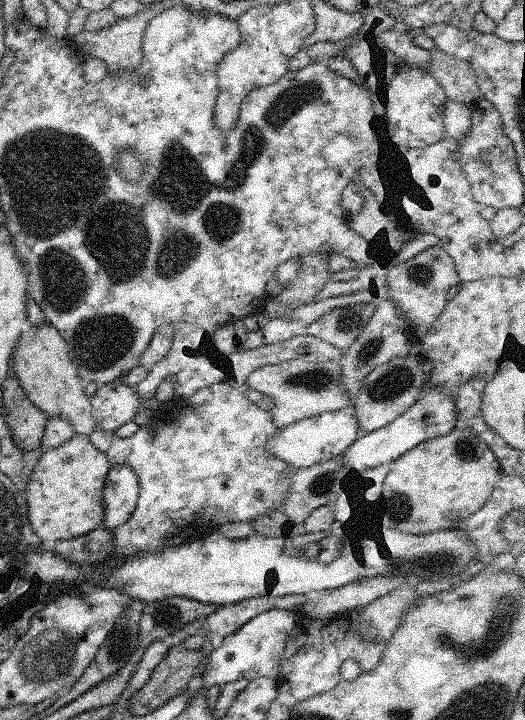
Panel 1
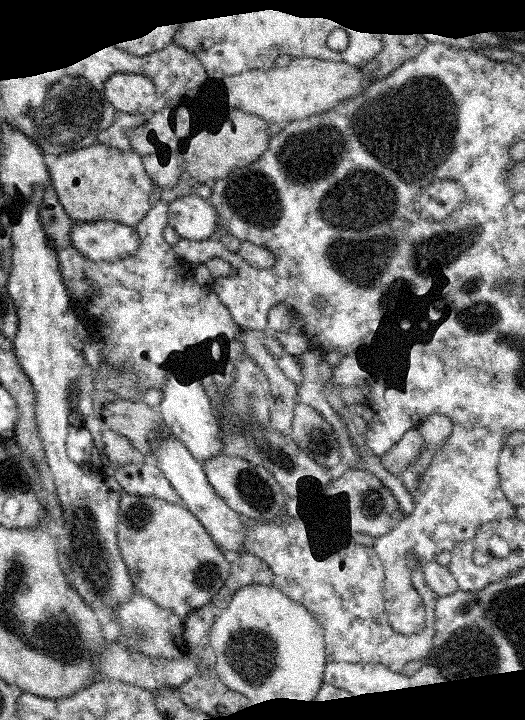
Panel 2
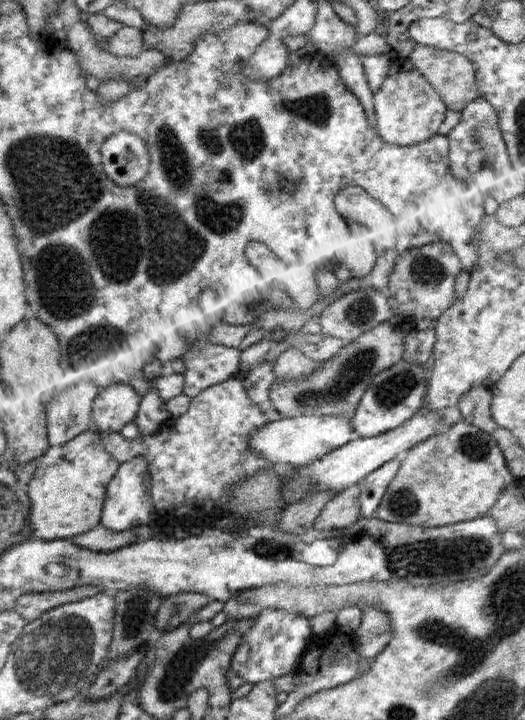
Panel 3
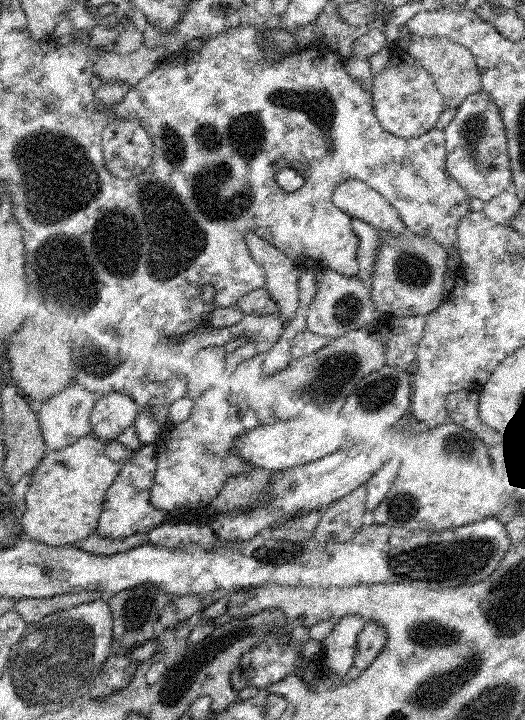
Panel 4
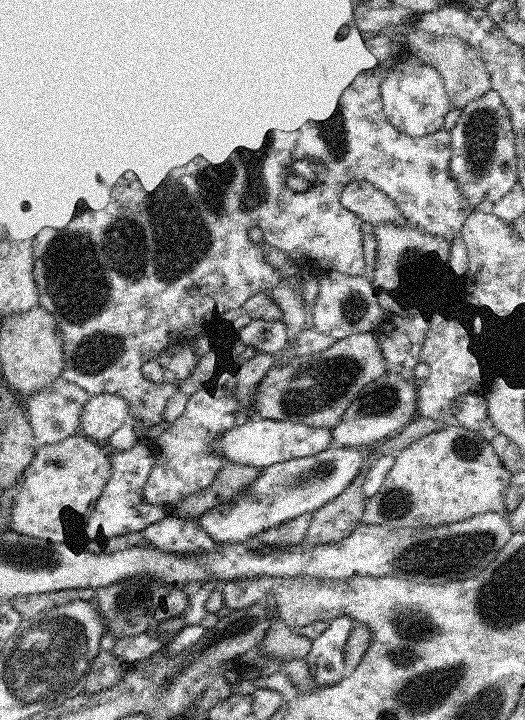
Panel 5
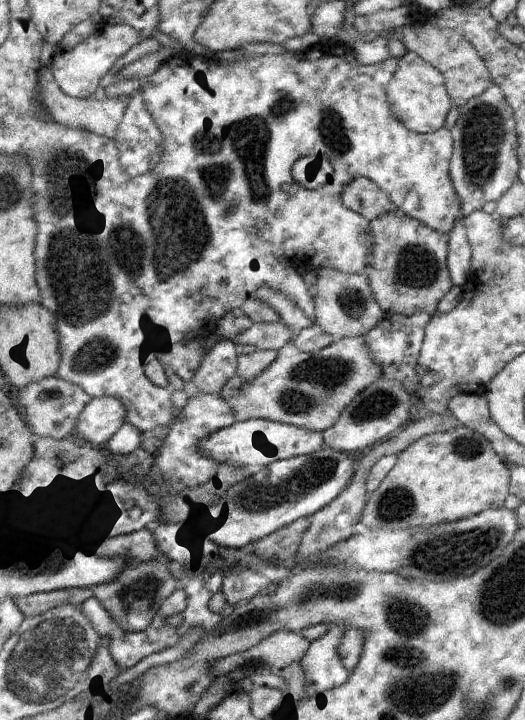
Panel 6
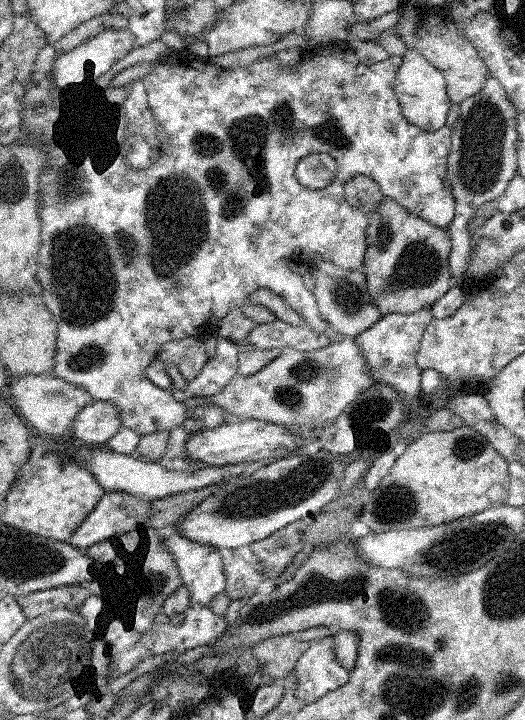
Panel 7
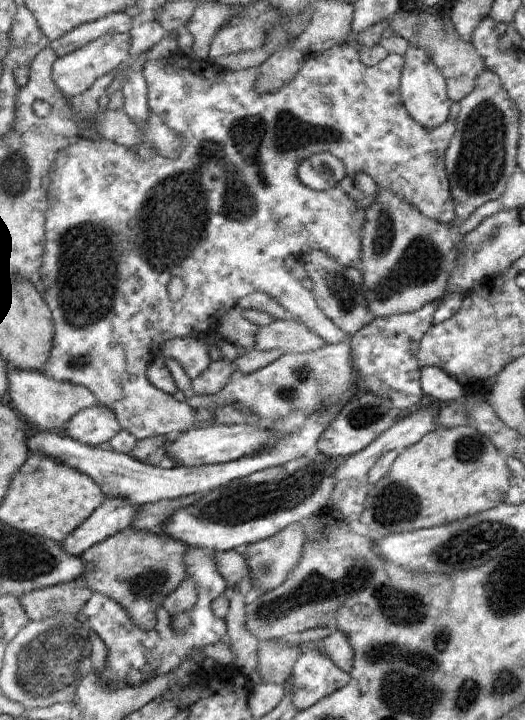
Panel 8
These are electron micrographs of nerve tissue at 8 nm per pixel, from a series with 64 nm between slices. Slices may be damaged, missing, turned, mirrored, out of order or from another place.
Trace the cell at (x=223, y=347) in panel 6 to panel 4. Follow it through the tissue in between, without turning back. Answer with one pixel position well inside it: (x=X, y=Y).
(x=115, y=273)

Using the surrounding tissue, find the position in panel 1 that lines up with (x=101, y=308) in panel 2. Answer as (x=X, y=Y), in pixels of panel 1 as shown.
(x=186, y=511)

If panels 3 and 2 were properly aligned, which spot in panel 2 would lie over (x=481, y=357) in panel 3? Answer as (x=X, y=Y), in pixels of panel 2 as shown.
(x=295, y=569)

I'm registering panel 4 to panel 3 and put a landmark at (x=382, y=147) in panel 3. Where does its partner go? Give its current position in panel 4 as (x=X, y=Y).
(x=382, y=141)

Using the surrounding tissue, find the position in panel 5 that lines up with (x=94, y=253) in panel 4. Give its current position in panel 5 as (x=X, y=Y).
(x=101, y=255)

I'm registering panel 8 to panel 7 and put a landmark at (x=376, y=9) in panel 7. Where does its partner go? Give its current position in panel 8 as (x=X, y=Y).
(x=376, y=9)

